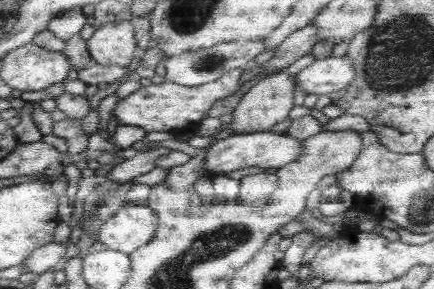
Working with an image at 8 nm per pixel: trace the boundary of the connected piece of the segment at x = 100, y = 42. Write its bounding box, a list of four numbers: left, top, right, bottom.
[86,19,138,64]

